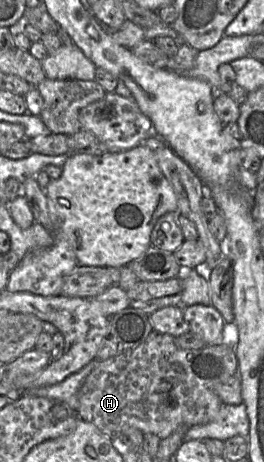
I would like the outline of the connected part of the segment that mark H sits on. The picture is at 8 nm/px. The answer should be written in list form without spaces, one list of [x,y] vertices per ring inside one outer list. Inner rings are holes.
[[[152,331],[139,346],[98,363],[80,389],[77,416],[93,424],[112,440],[118,438],[124,428],[129,427],[137,428],[143,433],[153,433],[162,440],[179,427],[189,428],[213,420],[223,404],[216,393],[216,386],[237,375],[237,367],[238,360],[232,345],[182,349],[176,345],[171,335]]]

